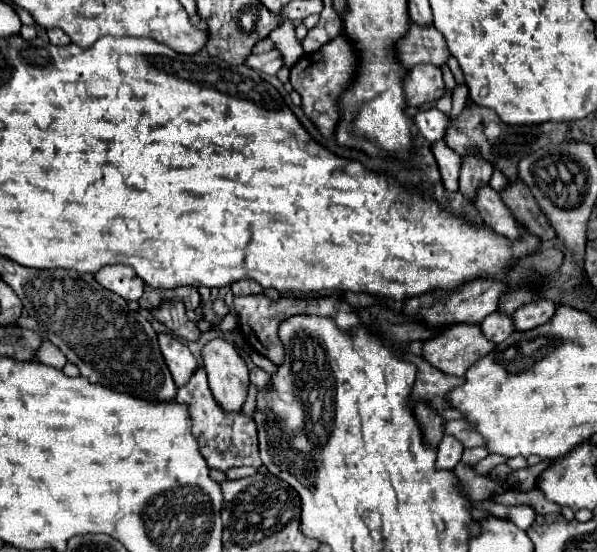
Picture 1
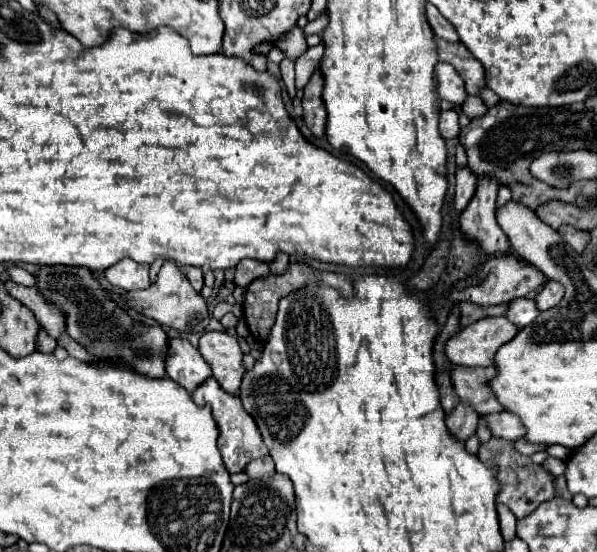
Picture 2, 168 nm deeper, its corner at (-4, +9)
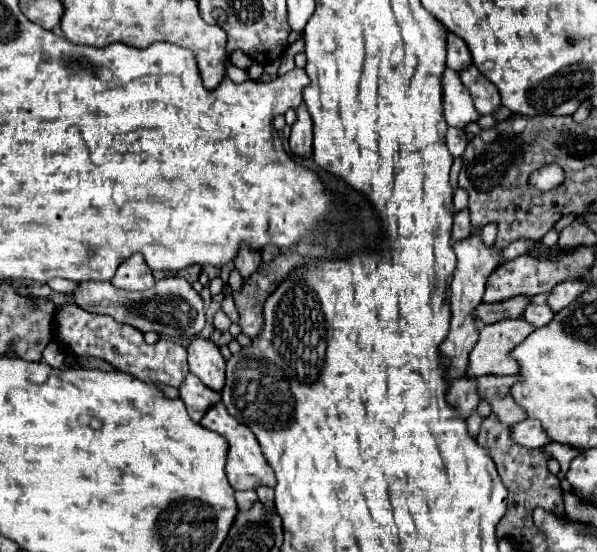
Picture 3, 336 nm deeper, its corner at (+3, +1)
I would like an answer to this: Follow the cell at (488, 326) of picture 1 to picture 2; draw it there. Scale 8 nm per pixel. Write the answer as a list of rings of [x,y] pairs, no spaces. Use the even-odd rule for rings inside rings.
[[[519,298],[519,300],[513,300],[509,304],[509,310],[505,314],[513,324],[517,324],[519,328],[531,324],[537,316],[539,316],[539,308],[535,304],[535,300],[531,298]]]

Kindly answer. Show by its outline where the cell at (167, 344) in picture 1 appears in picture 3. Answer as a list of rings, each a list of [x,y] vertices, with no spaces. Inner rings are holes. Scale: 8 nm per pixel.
[[[188,374],[188,376],[184,378],[184,384],[180,384],[178,392],[180,392],[180,400],[186,404],[186,410],[188,410],[190,418],[192,418],[194,422],[200,422],[200,418],[204,416],[204,412],[206,412],[212,404],[220,402],[220,394],[214,392],[214,390],[210,390],[208,386],[204,386],[204,384],[202,384],[196,376],[192,376],[192,374]]]

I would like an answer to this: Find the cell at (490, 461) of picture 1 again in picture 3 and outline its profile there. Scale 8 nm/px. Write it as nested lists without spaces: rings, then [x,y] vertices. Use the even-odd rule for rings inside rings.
[[[550,442],[550,444],[542,446],[542,450],[544,450],[546,454],[550,454],[550,458],[554,458],[554,460],[560,462],[562,472],[568,470],[570,460],[580,452],[580,450],[576,450],[576,448],[570,448],[570,446],[564,446],[564,444],[558,444],[558,442]]]

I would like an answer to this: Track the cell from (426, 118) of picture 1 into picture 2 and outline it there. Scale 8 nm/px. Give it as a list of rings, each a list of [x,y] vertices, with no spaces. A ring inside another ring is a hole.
[[[449,110],[449,112],[441,112],[441,118],[439,118],[439,130],[441,130],[441,136],[451,140],[451,138],[459,138],[461,134],[461,126],[459,126],[459,114]]]

